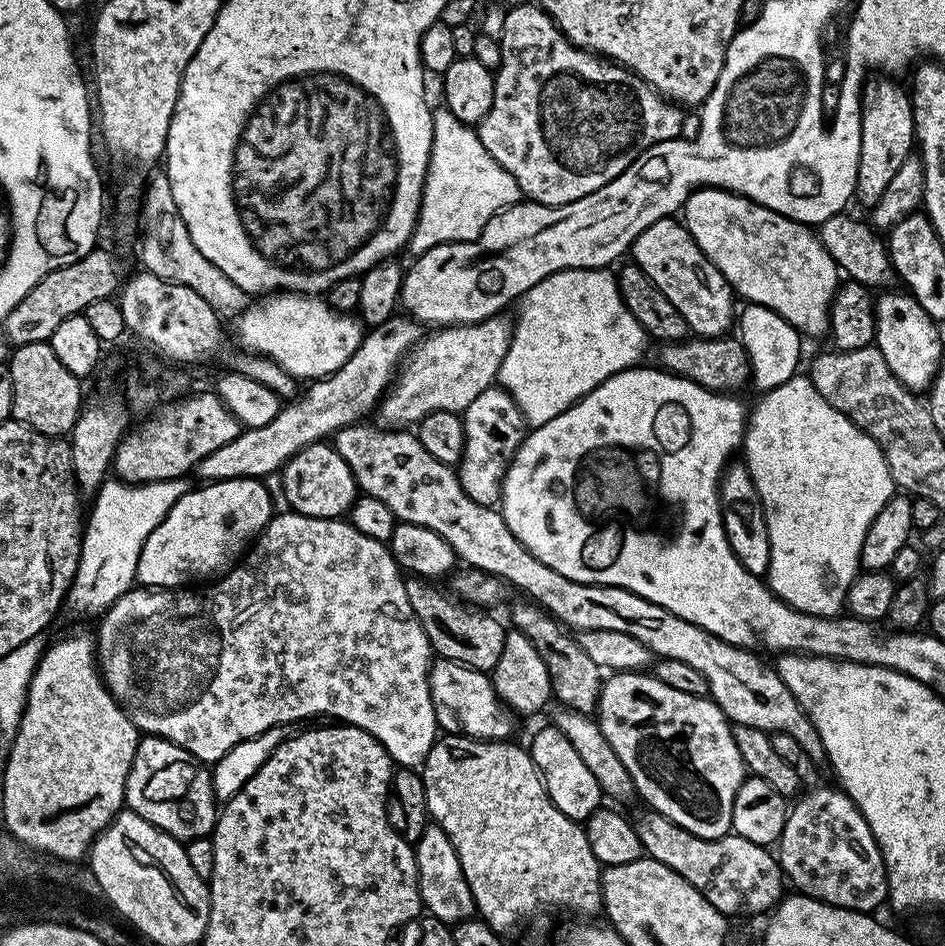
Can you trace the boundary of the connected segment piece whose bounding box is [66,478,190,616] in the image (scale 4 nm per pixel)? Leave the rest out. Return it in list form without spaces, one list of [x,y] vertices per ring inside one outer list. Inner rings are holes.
[[[109,478],[96,489],[94,499],[96,505],[92,508],[92,513],[87,513],[86,527],[82,532],[80,542],[80,561],[76,577],[72,580],[72,585],[68,588],[66,597],[66,608],[78,615],[84,616],[87,612],[103,613],[111,606],[115,600],[122,598],[122,594],[131,592],[136,584],[136,571],[138,570],[138,554],[142,554],[142,546],[146,538],[166,518],[166,514],[190,490],[187,479],[179,480],[159,480],[149,484],[126,484],[119,478]]]

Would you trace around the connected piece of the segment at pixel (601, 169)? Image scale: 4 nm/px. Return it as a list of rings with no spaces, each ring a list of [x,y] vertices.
[[[516,4],[510,7],[504,13],[504,25],[502,26],[502,36],[500,42],[500,66],[495,69],[494,79],[494,102],[478,125],[480,141],[482,146],[507,172],[518,182],[521,193],[533,204],[549,204],[550,206],[562,206],[566,202],[574,202],[578,198],[586,198],[586,194],[594,194],[606,182],[618,178],[641,156],[647,148],[654,146],[658,142],[677,139],[681,135],[680,127],[684,124],[684,116],[679,107],[673,104],[671,100],[665,100],[660,93],[654,91],[650,85],[642,79],[636,72],[631,72],[629,68],[623,68],[614,60],[609,60],[603,56],[597,56],[595,52],[587,52],[585,48],[578,48],[576,45],[560,33],[560,27],[553,22],[546,13],[535,4]]]

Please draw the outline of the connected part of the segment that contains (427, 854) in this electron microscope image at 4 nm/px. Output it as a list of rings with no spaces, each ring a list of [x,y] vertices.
[[[429,826],[422,838],[415,841],[414,847],[420,903],[426,909],[427,915],[438,918],[449,926],[473,919],[477,915],[474,894],[466,882],[466,874],[462,874],[462,862],[458,862],[458,850],[454,850],[454,842],[450,842],[450,838],[442,829]]]

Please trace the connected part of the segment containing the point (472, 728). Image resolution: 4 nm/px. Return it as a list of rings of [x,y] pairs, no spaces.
[[[433,659],[428,669],[430,698],[434,702],[437,725],[449,736],[470,736],[473,740],[504,742],[515,730],[513,713],[501,704],[492,685],[491,675],[467,668],[453,660]]]

